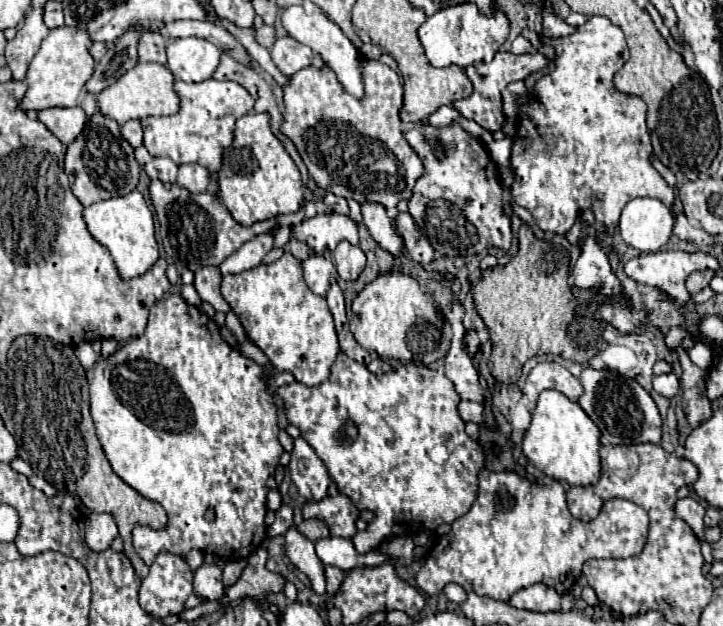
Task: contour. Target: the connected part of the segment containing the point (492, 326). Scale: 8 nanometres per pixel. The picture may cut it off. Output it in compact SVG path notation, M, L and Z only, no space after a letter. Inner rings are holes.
M528 224L520 226L518 240L518 254L506 266L484 270L480 280L472 288L476 312L488 326L492 340L490 372L498 382L504 384L518 382L522 366L534 356L562 356L568 342L568 324L576 318L576 314L588 312L574 302L574 296L570 292L568 250L536 238Z

